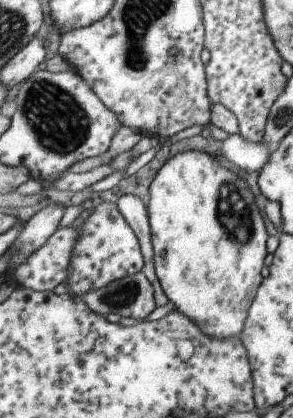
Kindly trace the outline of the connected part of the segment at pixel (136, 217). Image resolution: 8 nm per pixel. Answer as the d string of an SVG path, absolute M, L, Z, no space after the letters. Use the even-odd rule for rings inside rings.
M122 195L117 201L116 207L137 239L143 261L142 273L151 285L154 305L155 307L165 306L168 300L161 290L153 266L151 233L146 217L146 208L143 207L141 201L135 195Z

